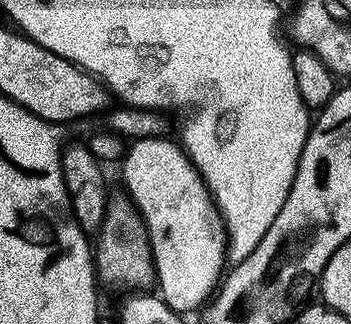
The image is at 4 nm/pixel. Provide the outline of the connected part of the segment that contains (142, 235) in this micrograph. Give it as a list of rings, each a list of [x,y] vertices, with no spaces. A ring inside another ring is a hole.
[[[127,197],[109,198],[104,206],[102,225],[94,239],[94,270],[101,284],[117,283],[124,293],[148,293],[157,286],[148,226],[135,203]]]

